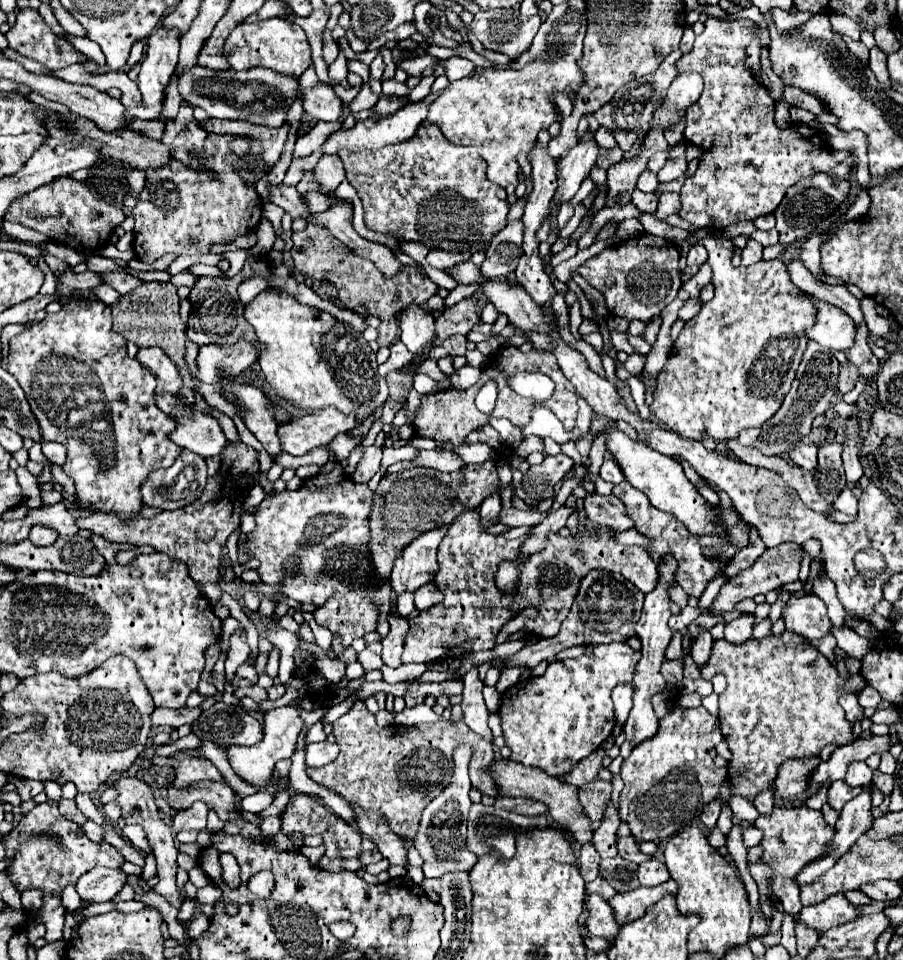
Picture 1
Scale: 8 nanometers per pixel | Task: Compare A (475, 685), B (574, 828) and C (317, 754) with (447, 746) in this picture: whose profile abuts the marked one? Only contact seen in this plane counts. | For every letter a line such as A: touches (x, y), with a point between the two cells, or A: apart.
A: touches (477, 734)
B: touches (494, 779)
C: touches (331, 761)

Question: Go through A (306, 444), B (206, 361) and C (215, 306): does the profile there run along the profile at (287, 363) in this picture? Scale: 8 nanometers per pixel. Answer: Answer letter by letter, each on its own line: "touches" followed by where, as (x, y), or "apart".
A: touches (340, 410)
B: touches (263, 348)
C: touches (249, 323)

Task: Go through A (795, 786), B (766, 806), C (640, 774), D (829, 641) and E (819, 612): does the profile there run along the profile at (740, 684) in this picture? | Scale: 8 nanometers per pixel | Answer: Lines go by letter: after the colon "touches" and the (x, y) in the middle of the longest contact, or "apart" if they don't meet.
A: touches (790, 758)
B: touches (759, 793)
C: touches (720, 727)
D: touches (822, 654)
E: touches (798, 634)

